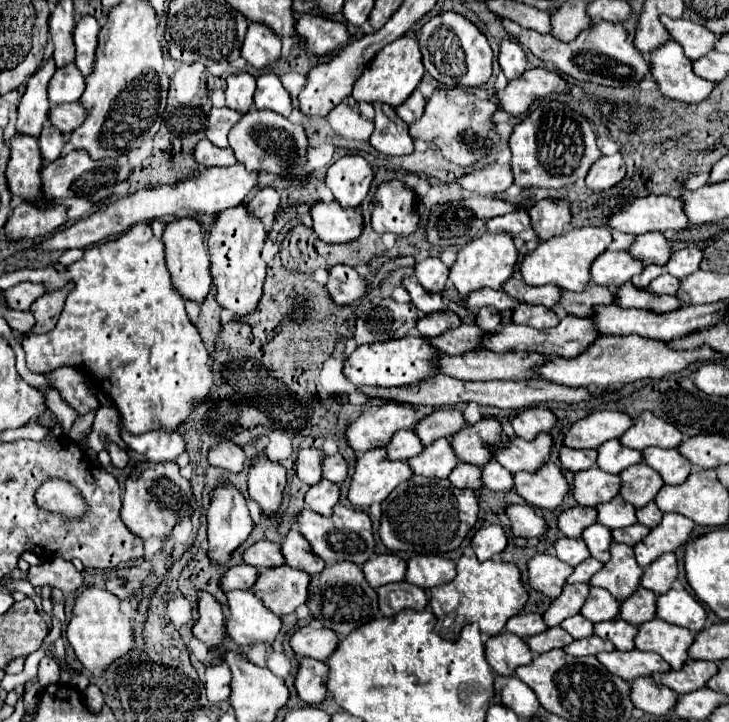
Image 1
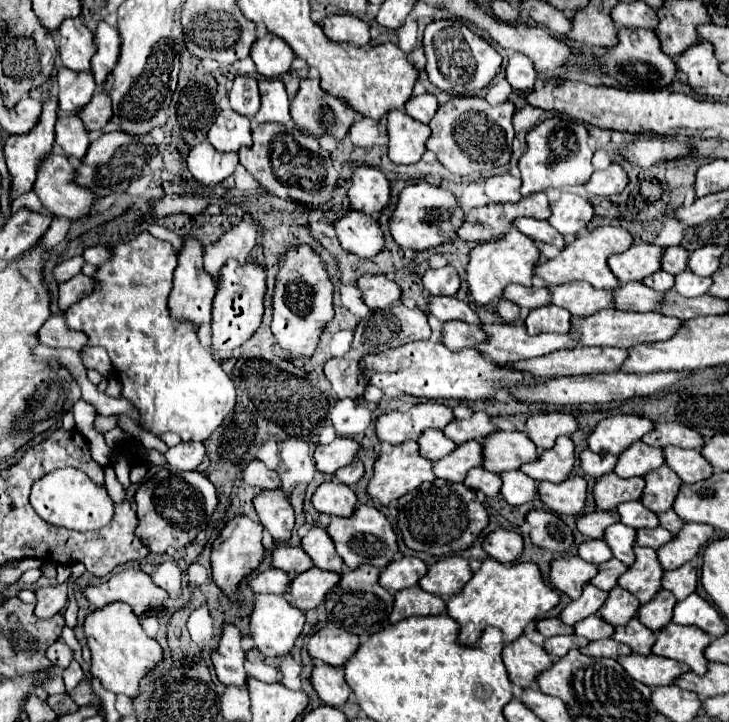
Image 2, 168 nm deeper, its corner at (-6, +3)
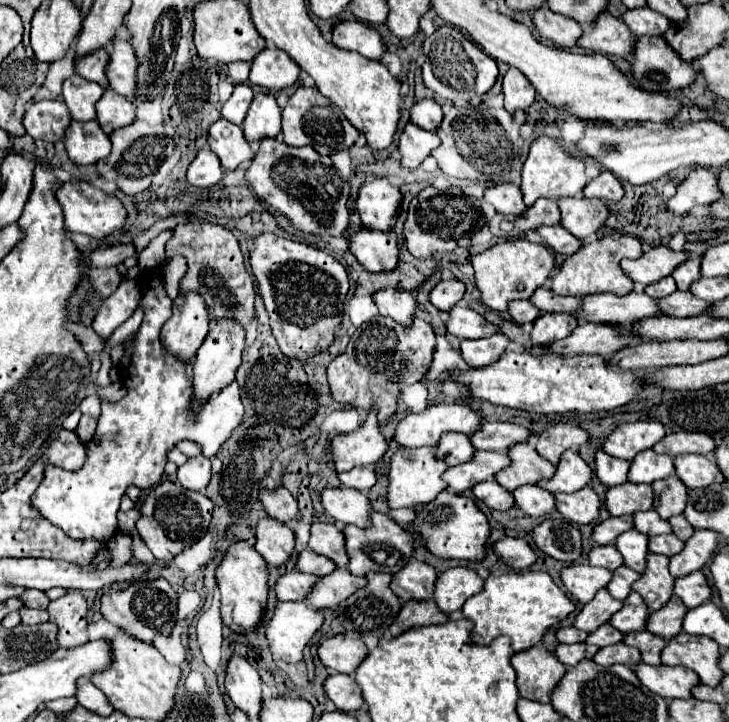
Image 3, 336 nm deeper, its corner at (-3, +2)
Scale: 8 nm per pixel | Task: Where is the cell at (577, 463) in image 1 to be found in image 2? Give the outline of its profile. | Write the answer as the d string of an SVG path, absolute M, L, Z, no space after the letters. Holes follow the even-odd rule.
M584 449L580 453L580 467L582 467L582 471L592 475L592 477L596 477L596 479L606 475L606 473L612 473L614 465L616 465L616 457L610 455L610 453L608 455L606 453L600 455L600 453L594 453L590 449Z

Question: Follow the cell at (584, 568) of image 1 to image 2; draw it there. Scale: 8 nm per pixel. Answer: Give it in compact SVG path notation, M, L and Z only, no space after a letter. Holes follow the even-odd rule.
M610 559L604 561L604 565L598 565L598 573L596 577L590 581L592 585L596 585L602 591L610 591L612 587L616 587L616 579L626 571L628 567L624 563L620 563L618 559Z

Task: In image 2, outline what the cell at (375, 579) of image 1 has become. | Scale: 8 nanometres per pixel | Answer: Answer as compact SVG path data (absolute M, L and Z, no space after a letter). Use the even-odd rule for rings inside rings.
M400 557L388 563L386 569L380 573L380 585L390 593L396 593L406 587L418 585L418 579L428 571L422 559L418 557Z

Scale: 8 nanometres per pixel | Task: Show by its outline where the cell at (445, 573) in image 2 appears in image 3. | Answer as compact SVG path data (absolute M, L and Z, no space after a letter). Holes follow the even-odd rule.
M457 566L439 574L435 584L435 602L441 612L451 614L461 610L467 598L479 594L483 590L483 578L471 568Z

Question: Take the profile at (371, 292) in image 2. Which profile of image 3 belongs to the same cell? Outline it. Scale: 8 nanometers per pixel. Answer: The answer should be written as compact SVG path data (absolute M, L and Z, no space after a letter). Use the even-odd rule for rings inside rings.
M387 288L387 290L373 294L373 300L379 306L379 312L383 316L393 318L397 324L401 324L405 328L411 326L415 312L417 312L417 306L419 306L411 292L393 290L393 288Z

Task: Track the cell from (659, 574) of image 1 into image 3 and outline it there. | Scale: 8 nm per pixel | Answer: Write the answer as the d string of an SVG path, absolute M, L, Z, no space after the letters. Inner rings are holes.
M693 572L675 580L673 594L679 596L687 608L697 608L711 598L711 588L703 572Z

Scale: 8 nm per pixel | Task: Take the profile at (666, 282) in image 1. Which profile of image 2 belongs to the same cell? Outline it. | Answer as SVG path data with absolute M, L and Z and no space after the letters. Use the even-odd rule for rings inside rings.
M692 271L678 273L674 279L676 279L674 289L676 289L682 297L700 297L700 295L706 295L708 287L712 285L712 279L710 279L710 277L698 277L698 275L694 275Z

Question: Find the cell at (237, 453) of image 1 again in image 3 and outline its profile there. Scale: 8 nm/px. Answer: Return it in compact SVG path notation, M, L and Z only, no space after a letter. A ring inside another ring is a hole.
M277 488L275 492L269 492L269 490L261 490L259 494L259 500L261 504L265 506L267 514L271 518L275 518L277 522L281 524L287 524L291 526L293 522L297 522L301 518L301 512L297 508L297 500L289 494L287 488Z

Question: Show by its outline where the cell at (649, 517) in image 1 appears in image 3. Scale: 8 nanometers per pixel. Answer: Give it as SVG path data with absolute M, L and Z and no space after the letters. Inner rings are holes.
M681 514L681 516L673 516L669 522L673 524L673 532L675 532L683 542L687 542L687 540L691 538L691 534L695 532L695 528L689 526L689 522L685 520L683 514Z

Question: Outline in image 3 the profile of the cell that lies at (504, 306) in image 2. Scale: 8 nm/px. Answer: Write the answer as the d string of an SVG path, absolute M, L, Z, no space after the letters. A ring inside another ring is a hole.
M517 300L517 302L509 304L509 314L519 326L523 326L523 324L533 322L543 312L537 306L533 306L529 300Z

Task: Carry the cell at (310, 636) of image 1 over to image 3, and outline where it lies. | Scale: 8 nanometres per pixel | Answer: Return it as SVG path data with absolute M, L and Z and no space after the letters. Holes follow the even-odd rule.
M339 634L339 636L327 638L319 646L317 652L319 652L321 662L327 668L331 668L335 672L343 672L343 674L353 674L369 650L361 638L351 638L351 636Z

